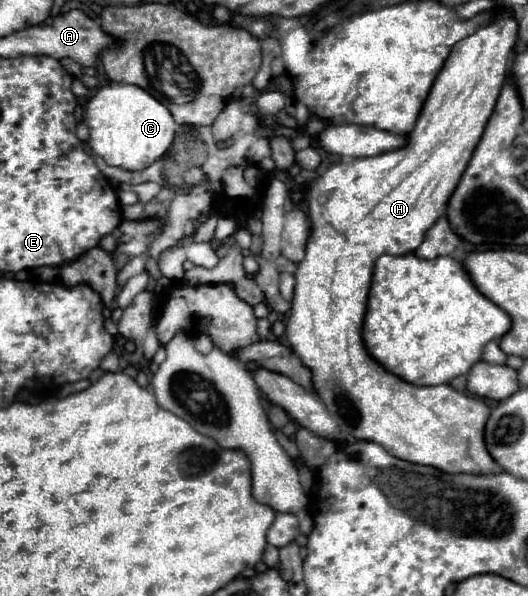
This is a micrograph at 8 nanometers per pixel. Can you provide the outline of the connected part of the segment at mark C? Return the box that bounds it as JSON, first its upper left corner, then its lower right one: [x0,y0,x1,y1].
[83,83,177,171]

